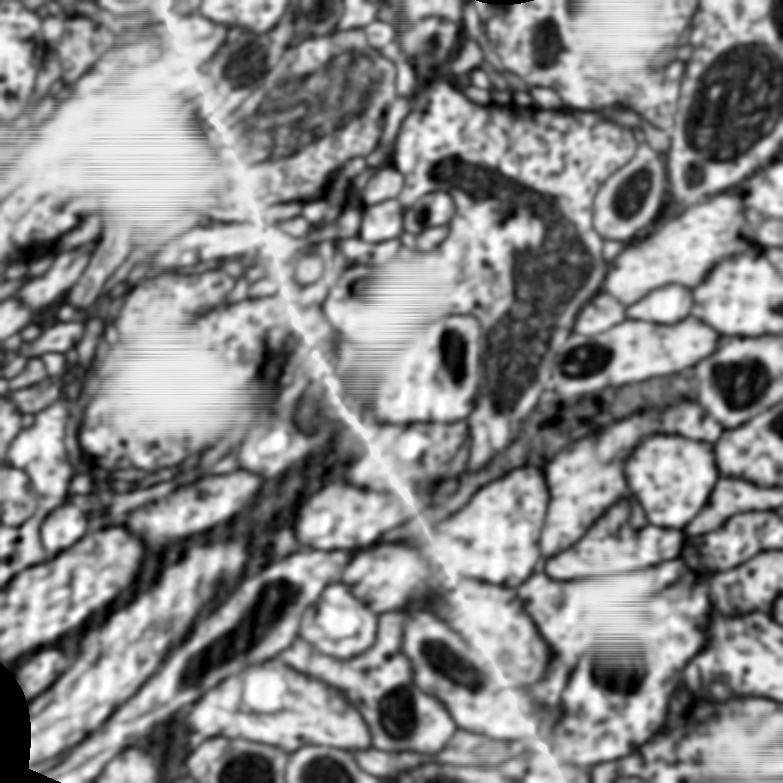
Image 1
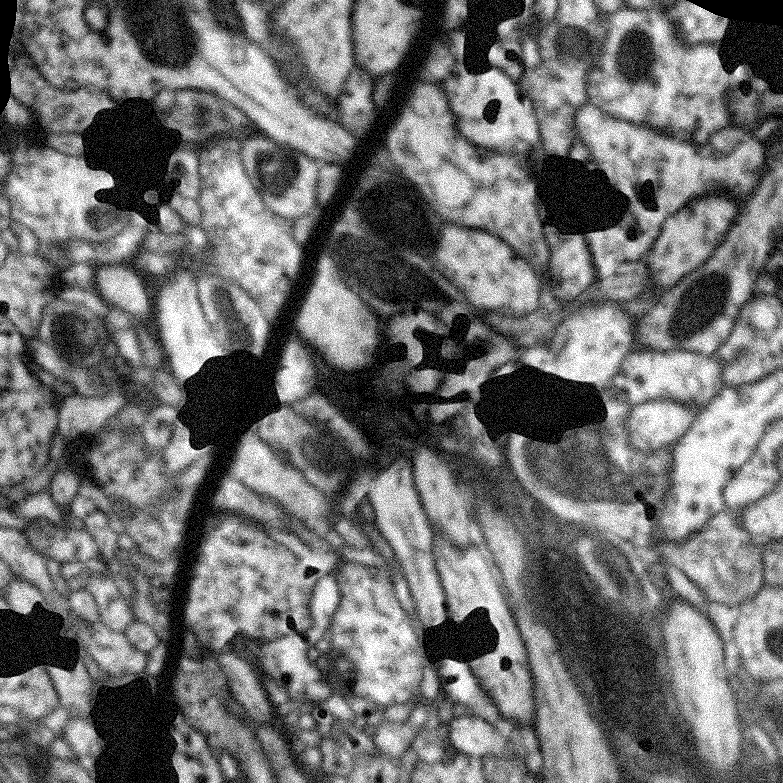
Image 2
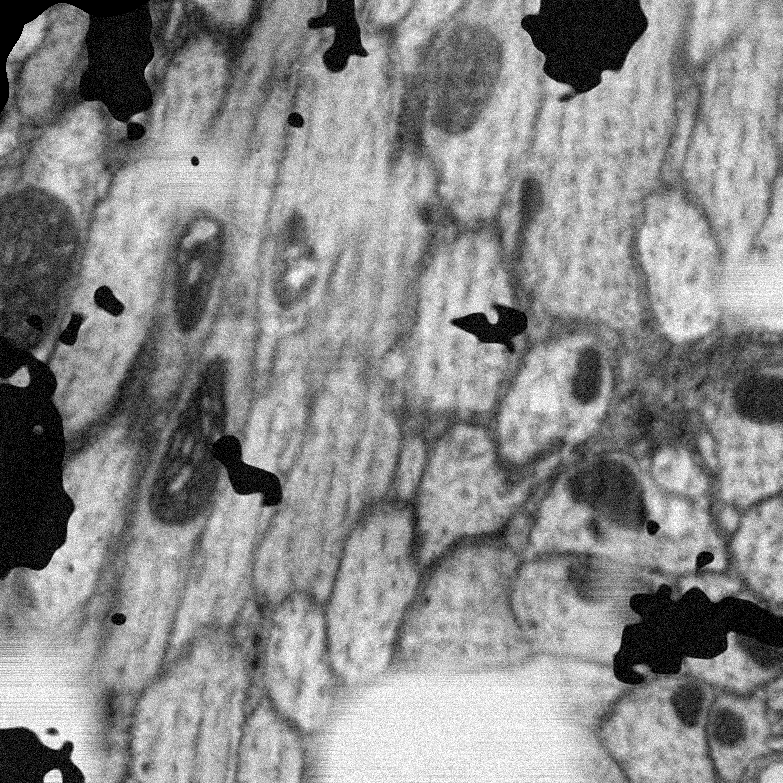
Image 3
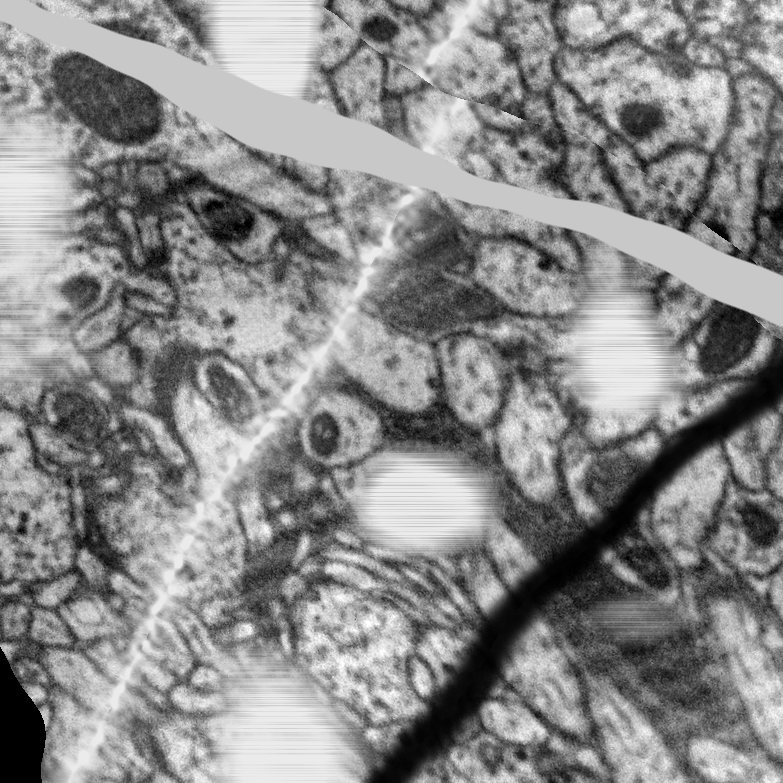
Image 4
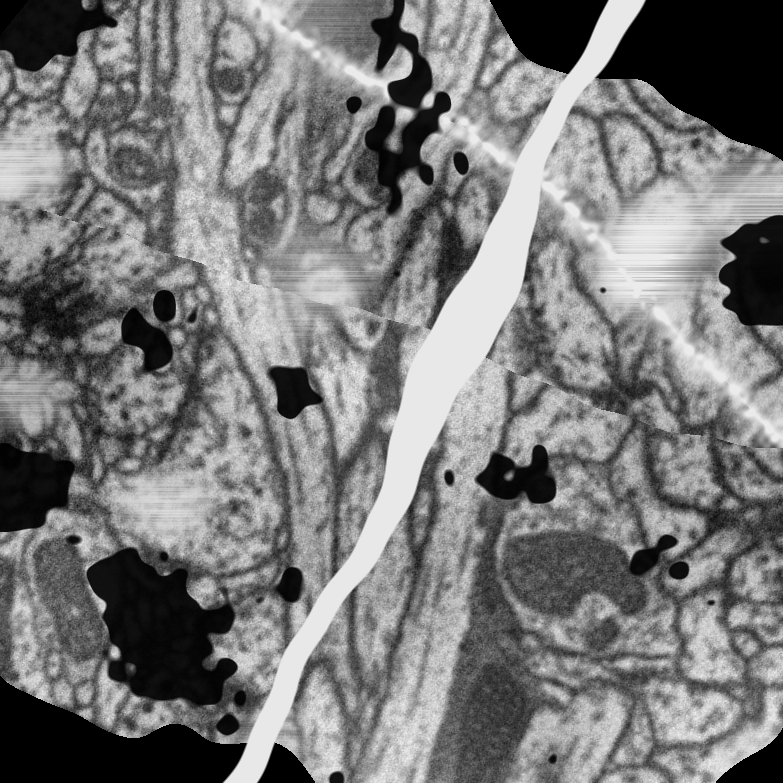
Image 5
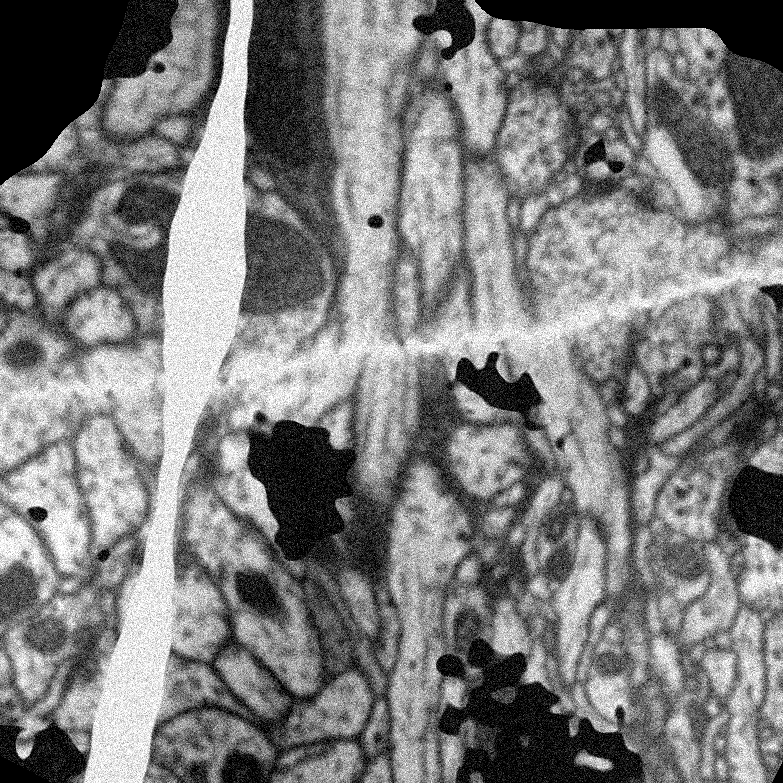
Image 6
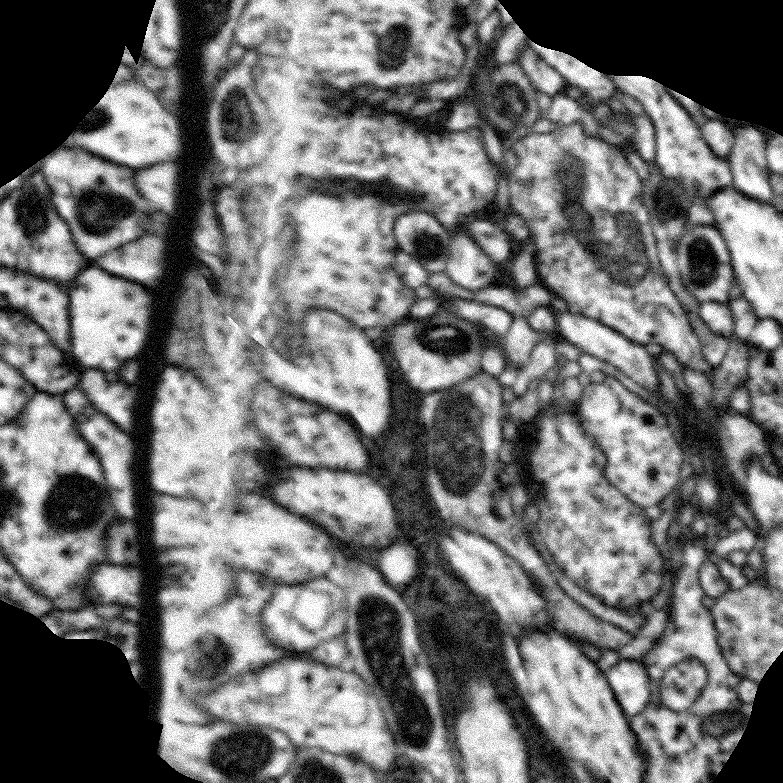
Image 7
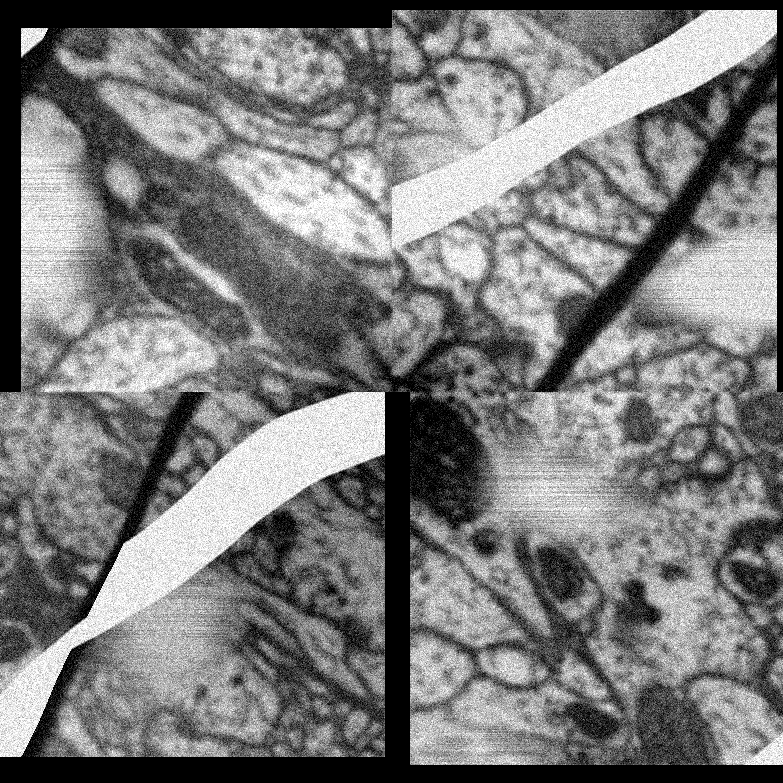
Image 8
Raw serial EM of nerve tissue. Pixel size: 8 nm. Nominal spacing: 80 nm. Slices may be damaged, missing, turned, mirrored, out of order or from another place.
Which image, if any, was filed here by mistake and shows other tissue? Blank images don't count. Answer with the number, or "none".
3

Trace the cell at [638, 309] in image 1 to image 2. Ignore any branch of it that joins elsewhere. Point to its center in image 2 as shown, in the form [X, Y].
[358, 114]

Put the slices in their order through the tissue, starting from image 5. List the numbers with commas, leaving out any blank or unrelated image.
5, 6, 2, 4, 8, 7, 1

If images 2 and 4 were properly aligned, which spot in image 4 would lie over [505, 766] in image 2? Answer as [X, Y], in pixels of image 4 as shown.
[550, 756]

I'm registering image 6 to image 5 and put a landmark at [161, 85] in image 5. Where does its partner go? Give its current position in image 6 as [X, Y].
[667, 642]

